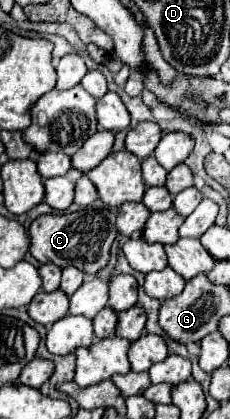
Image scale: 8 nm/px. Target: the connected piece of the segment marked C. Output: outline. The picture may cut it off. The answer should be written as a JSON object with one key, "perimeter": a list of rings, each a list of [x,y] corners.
{"perimeter":[[[87,206],[73,214],[45,214],[39,216],[31,228],[31,254],[41,264],[51,262],[59,268],[75,266],[85,274],[97,274],[109,262],[109,250],[117,236],[115,214],[107,208]]]}

